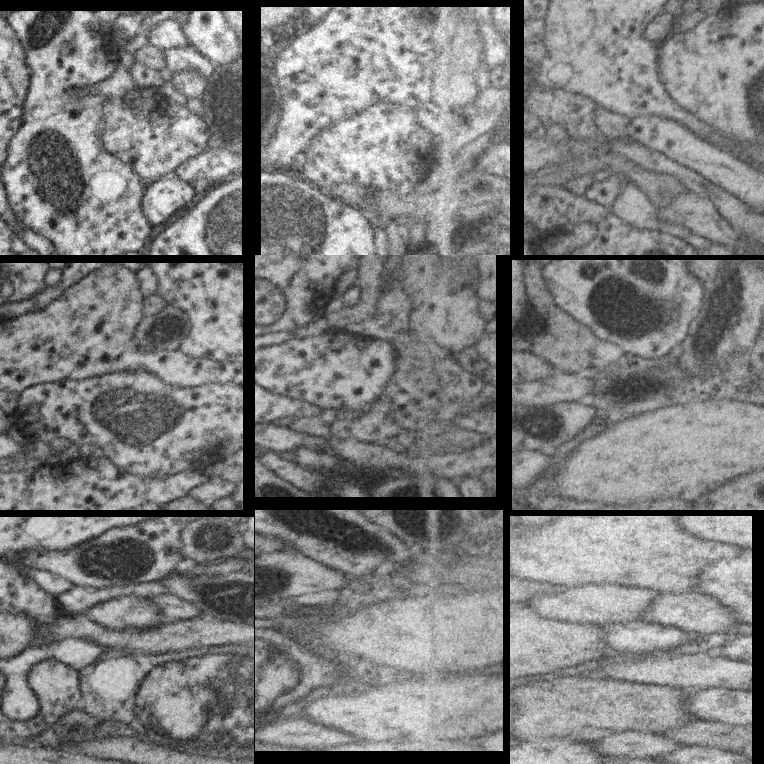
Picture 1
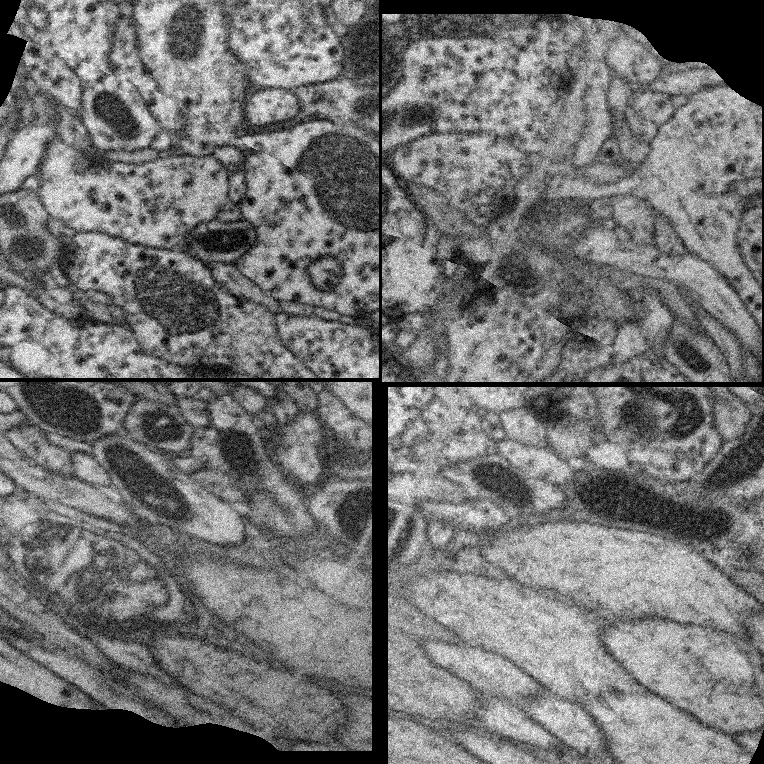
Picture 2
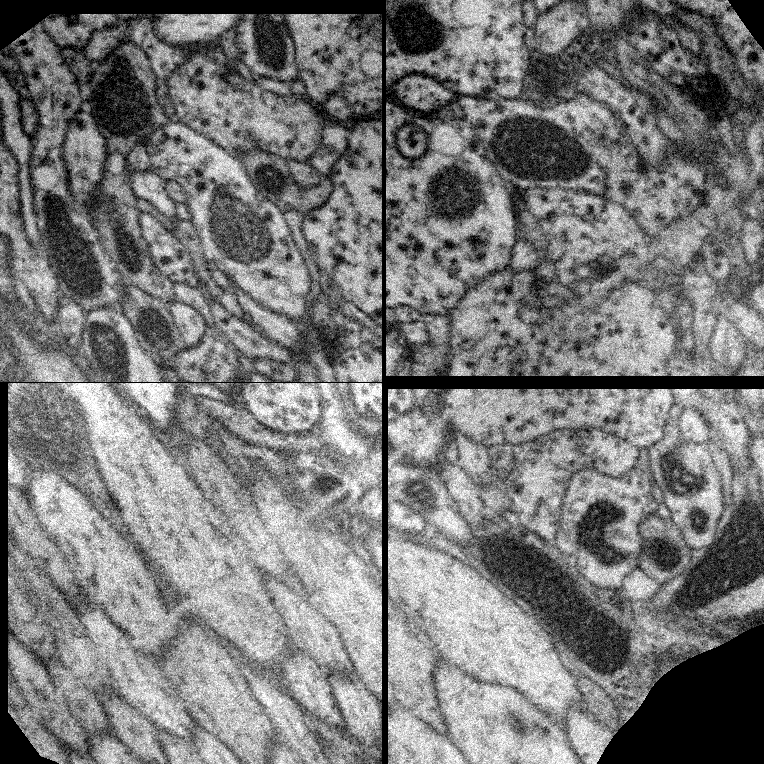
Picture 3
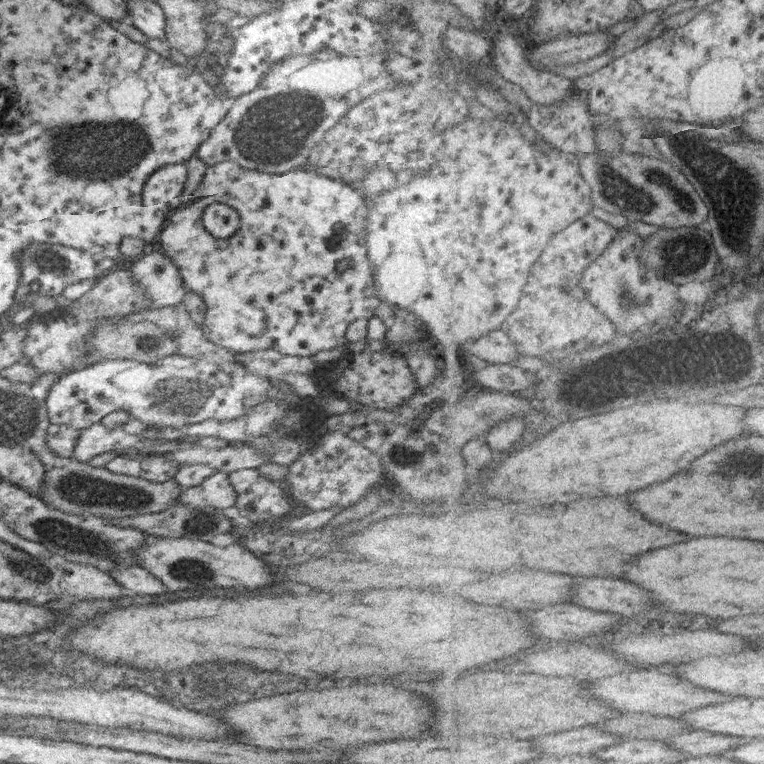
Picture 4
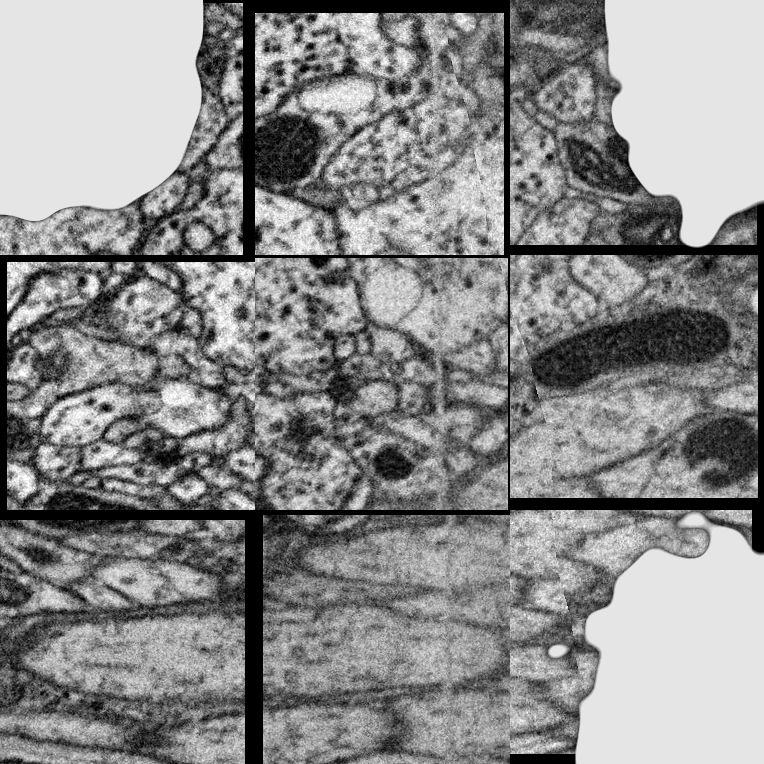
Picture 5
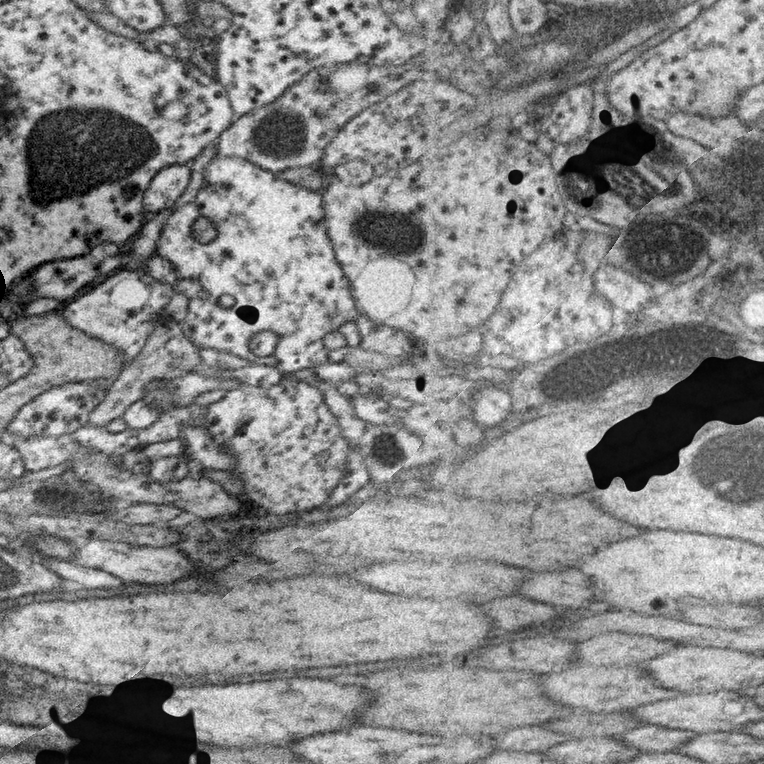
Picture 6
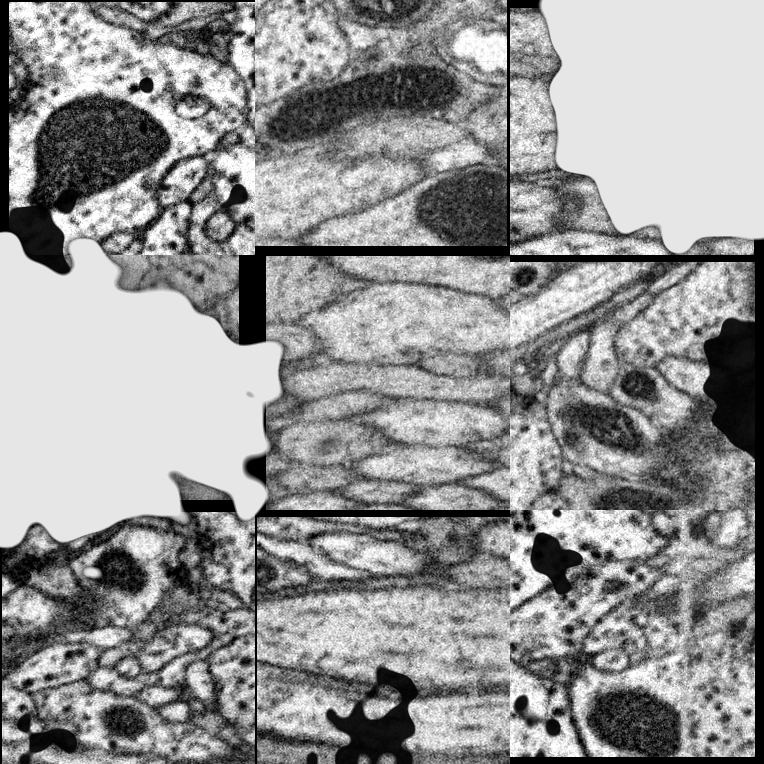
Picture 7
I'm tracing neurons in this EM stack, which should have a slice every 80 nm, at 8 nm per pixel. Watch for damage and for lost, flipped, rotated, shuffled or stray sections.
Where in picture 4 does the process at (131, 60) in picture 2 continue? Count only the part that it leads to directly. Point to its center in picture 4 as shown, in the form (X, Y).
(89, 115)

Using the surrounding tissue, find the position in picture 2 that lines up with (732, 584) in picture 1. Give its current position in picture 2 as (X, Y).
(638, 727)

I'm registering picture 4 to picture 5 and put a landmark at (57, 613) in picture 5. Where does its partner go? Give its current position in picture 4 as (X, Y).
(78, 590)

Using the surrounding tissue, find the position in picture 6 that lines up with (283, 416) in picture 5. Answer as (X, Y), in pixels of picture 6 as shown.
(275, 410)

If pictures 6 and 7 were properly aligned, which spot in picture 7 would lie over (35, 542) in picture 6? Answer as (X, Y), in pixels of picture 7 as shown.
(300, 542)

